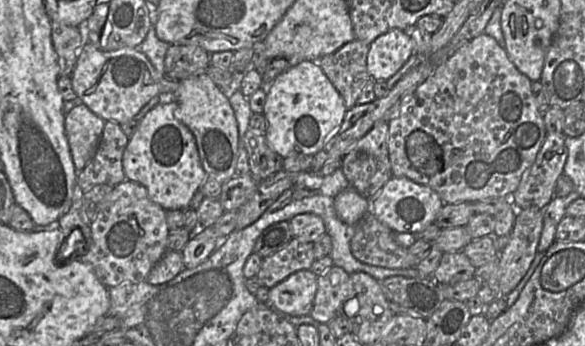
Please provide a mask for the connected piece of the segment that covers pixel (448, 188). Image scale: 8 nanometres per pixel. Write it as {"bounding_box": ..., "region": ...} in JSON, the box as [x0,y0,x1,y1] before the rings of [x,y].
{"bounding_box":[387,32,546,203],"region":[[[485,32],[478,35],[471,41],[464,44],[462,47],[460,47],[450,58],[448,58],[443,64],[438,66],[434,73],[427,78],[423,83],[418,85],[412,93],[410,93],[408,96],[406,96],[400,105],[399,114],[392,118],[388,124],[389,124],[389,131],[388,131],[388,137],[387,137],[387,145],[388,145],[388,152],[389,152],[389,159],[391,163],[391,170],[392,175],[395,177],[407,177],[408,179],[430,187],[434,191],[438,193],[440,198],[443,200],[444,203],[461,203],[461,202],[476,202],[480,201],[486,198],[493,198],[493,197],[507,197],[510,198],[512,194],[516,191],[518,188],[522,178],[524,177],[527,170],[533,165],[533,163],[536,160],[536,156],[542,147],[545,138],[546,138],[546,128],[543,120],[542,113],[538,109],[536,98],[533,95],[532,92],[532,81],[523,73],[521,73],[515,64],[512,62],[512,60],[509,58],[505,48],[501,47],[498,42],[492,37],[487,35]]]}

